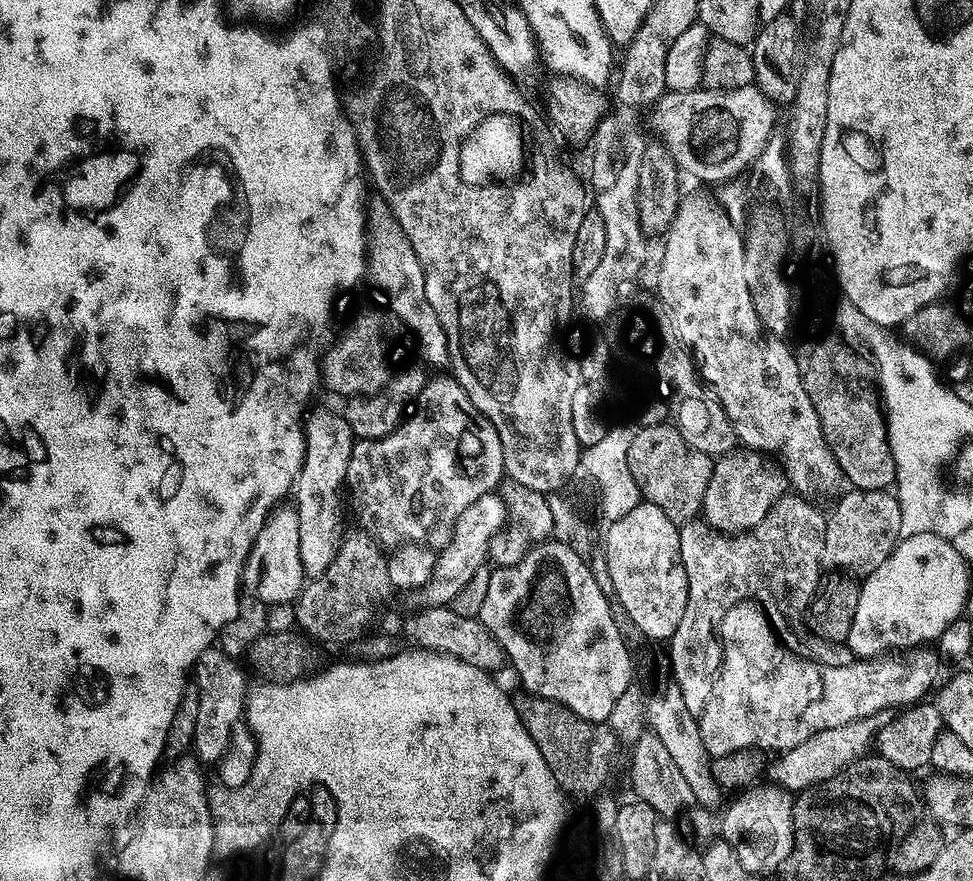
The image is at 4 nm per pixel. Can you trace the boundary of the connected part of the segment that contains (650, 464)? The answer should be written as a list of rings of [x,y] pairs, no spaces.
[[[671,423],[637,429],[632,432],[628,447],[628,465],[641,497],[673,524],[689,523],[701,511],[701,500],[712,474],[713,457],[690,447]]]

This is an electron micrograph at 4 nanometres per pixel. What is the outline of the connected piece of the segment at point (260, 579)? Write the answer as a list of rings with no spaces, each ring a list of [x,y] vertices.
[[[295,507],[283,508],[275,511],[264,524],[244,564],[243,587],[251,599],[265,606],[291,605],[303,592],[306,583],[302,554],[298,554],[298,514]]]

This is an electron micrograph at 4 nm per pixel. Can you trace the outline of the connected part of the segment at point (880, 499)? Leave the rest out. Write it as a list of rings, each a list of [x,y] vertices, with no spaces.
[[[849,489],[834,510],[829,511],[825,521],[821,565],[828,570],[845,572],[858,578],[866,577],[886,562],[901,539],[900,532],[901,507],[895,493],[885,489]]]

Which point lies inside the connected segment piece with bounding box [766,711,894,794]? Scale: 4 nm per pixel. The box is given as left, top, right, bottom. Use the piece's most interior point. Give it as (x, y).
(823, 755)

